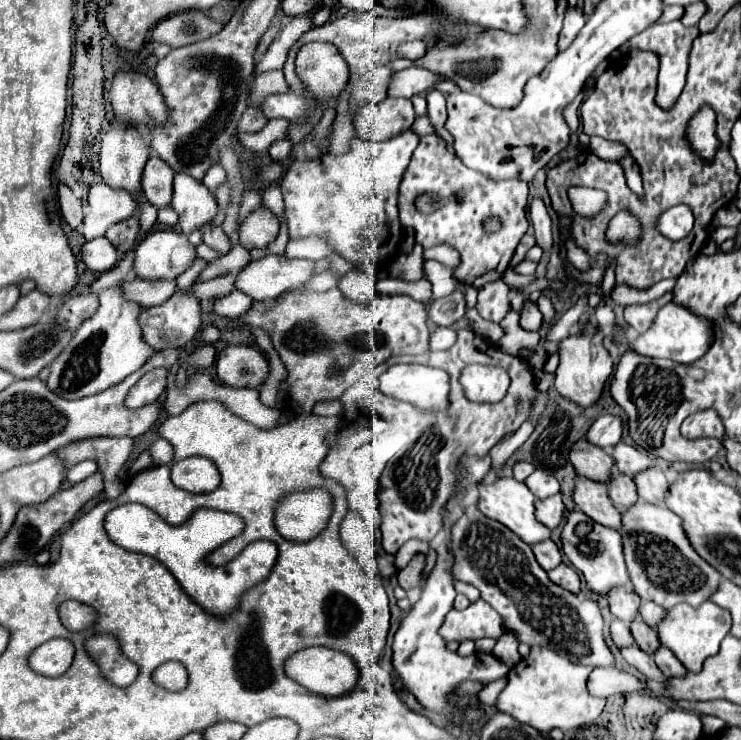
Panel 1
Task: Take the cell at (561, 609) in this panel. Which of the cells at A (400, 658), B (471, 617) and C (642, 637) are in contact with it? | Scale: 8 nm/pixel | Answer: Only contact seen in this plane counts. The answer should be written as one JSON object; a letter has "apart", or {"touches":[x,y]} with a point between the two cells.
{"A":{"touches":[450,558]},"B":{"touches":[494,610]},"C":"apart"}

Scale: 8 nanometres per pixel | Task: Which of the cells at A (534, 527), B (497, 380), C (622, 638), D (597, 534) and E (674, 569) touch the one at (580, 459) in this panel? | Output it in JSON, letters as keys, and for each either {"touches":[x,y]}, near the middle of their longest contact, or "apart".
{"A":"apart","B":"apart","C":"apart","D":"apart","E":"apart"}

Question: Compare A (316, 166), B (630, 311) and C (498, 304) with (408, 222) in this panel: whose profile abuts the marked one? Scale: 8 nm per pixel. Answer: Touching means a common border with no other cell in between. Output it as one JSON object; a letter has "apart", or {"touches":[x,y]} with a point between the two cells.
{"A":{"touches":[399,184]},"B":"apart","C":{"touches":[489,282]}}

